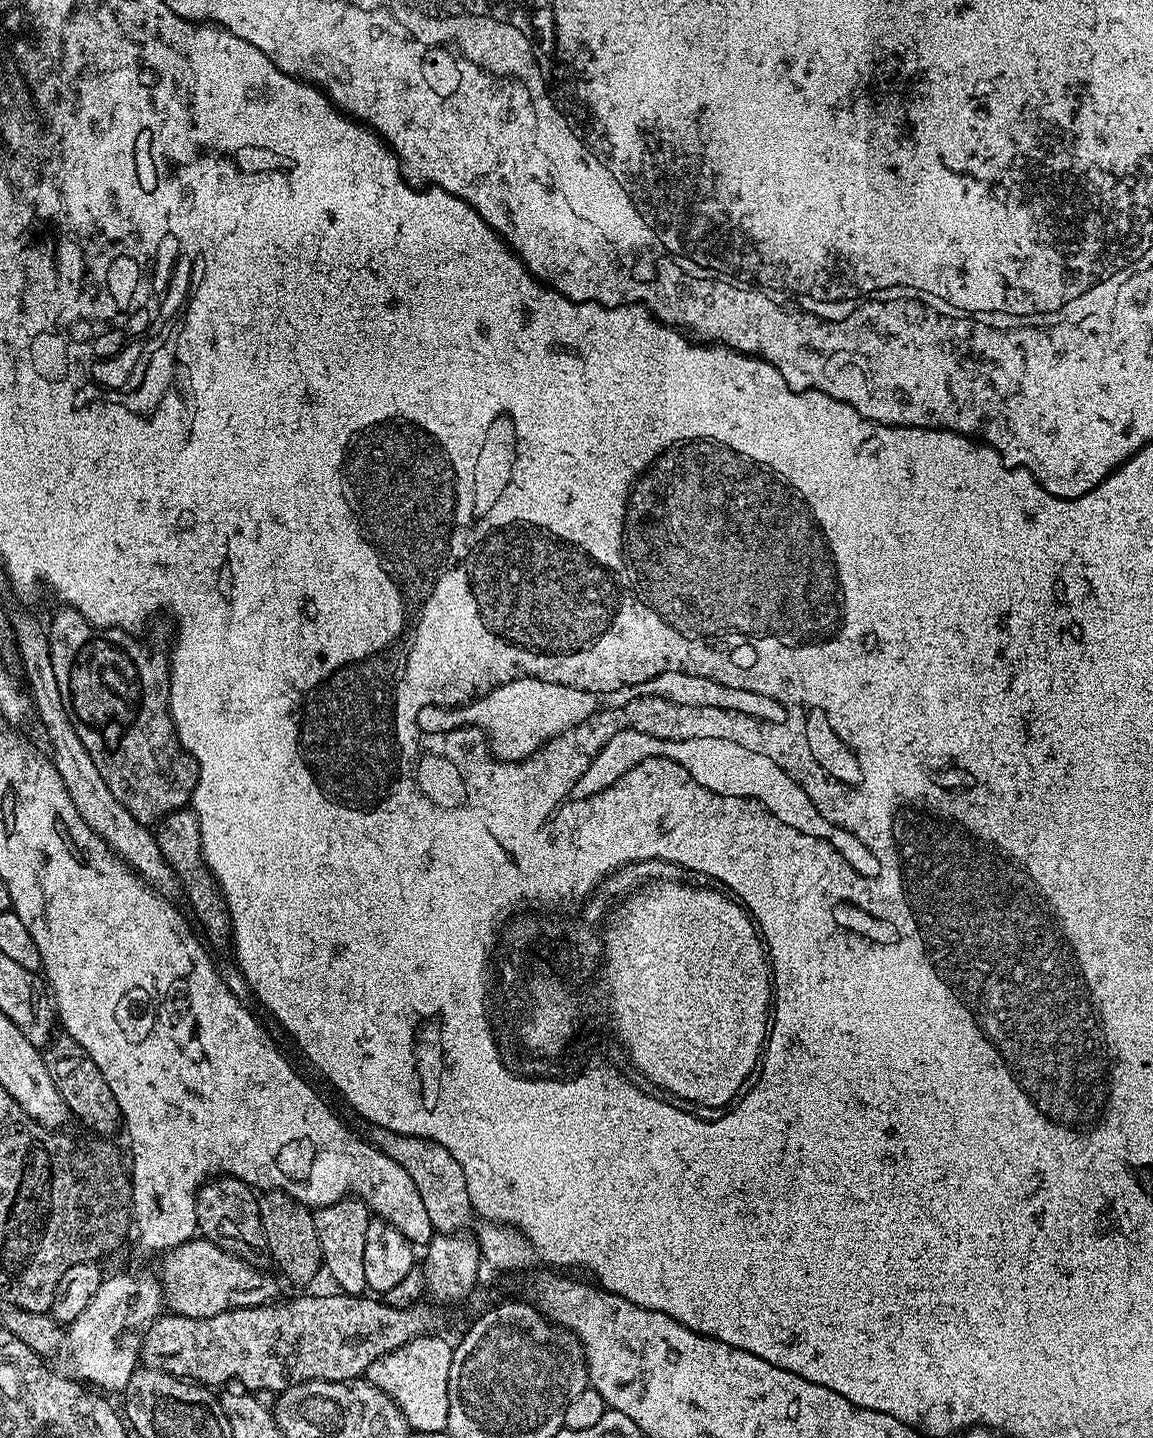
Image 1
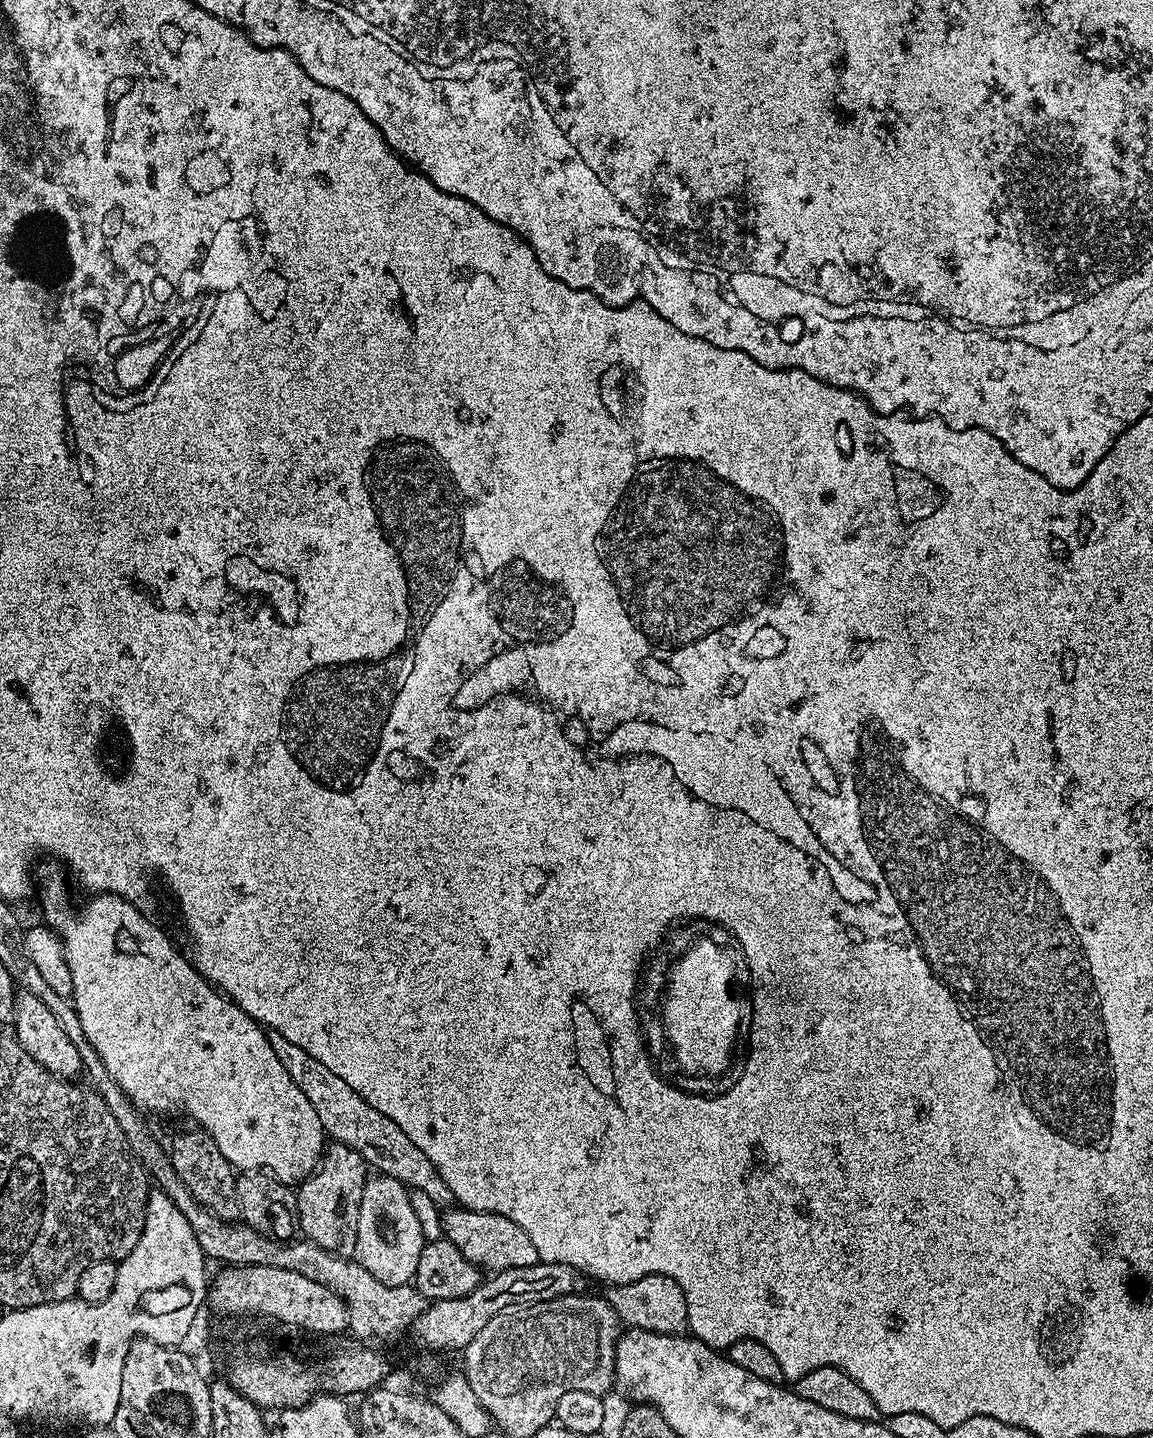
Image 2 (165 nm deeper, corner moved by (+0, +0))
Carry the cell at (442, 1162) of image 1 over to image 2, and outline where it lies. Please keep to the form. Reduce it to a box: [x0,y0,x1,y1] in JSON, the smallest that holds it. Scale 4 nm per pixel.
[442,1206,541,1274]

